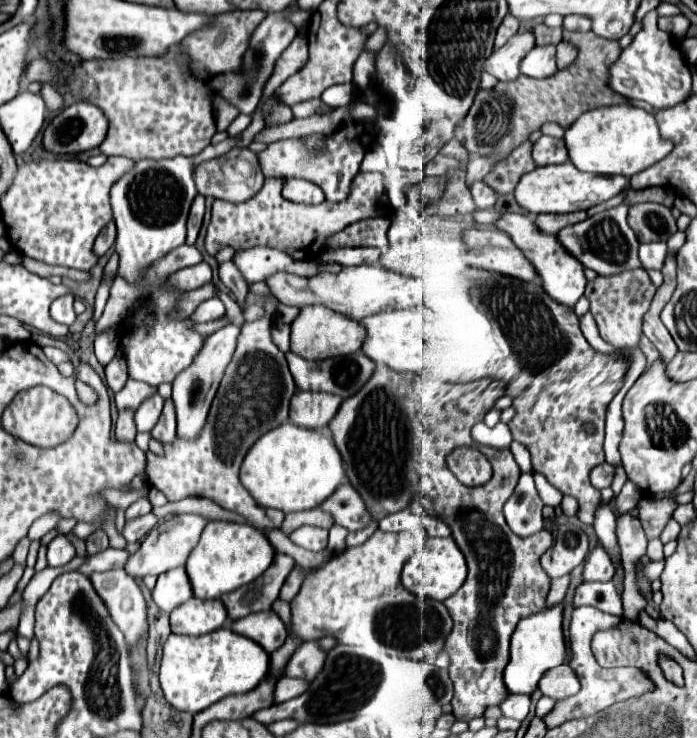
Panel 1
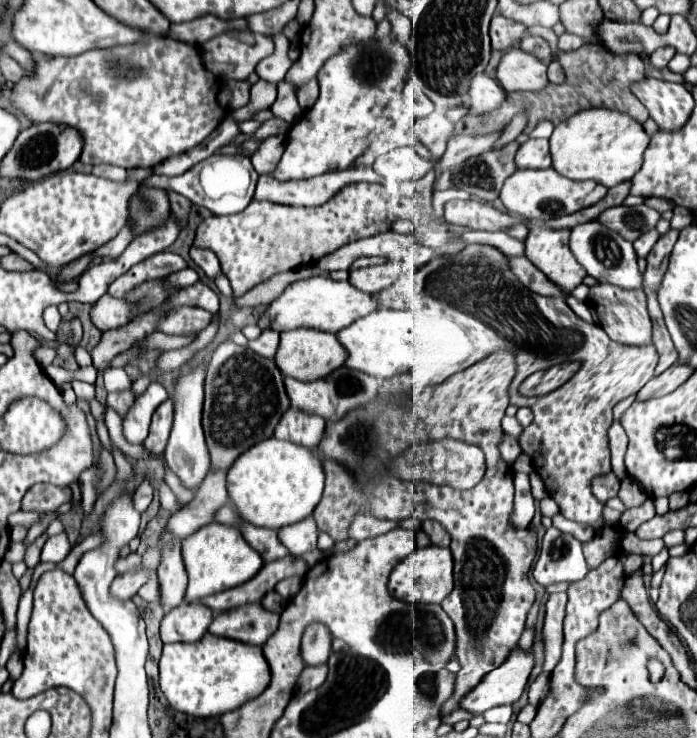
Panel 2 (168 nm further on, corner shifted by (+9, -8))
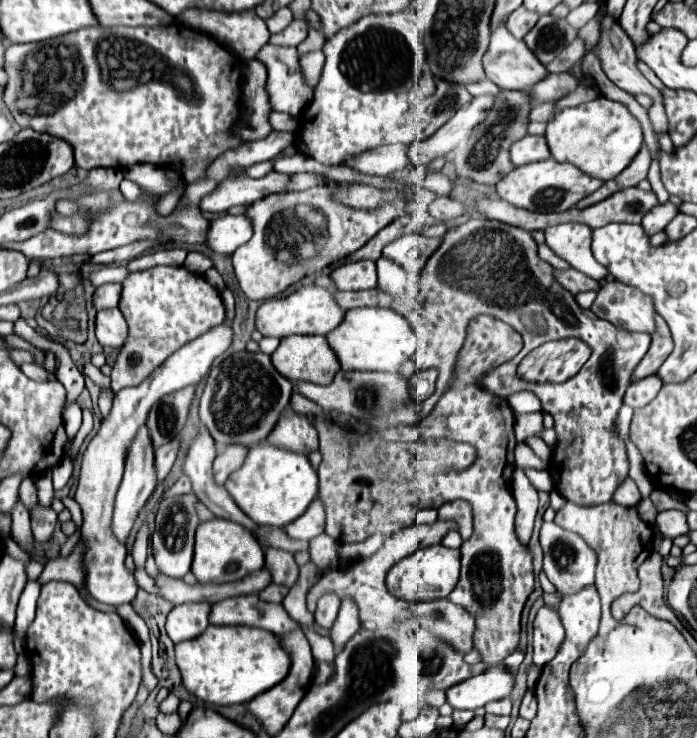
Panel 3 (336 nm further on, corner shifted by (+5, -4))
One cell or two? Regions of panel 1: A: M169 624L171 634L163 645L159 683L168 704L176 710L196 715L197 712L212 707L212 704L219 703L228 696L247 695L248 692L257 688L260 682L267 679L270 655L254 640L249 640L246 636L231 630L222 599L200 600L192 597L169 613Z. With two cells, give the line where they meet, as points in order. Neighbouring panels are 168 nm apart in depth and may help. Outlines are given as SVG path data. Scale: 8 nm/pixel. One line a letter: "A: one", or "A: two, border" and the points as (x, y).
A: two, border (228, 625), (218, 627), (211, 632), (201, 635), (171, 633)

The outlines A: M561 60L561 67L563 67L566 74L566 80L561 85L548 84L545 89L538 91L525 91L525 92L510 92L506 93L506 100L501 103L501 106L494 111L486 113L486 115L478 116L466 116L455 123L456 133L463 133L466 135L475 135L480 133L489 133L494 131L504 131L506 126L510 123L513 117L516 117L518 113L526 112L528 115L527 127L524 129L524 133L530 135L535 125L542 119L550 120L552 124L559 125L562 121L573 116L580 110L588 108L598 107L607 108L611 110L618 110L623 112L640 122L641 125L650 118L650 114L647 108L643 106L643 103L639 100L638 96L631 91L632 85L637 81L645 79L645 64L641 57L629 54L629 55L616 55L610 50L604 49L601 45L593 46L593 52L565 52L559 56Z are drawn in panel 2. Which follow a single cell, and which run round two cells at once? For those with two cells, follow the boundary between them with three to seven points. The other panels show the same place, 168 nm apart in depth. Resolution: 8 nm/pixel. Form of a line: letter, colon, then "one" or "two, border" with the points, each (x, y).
A: one

